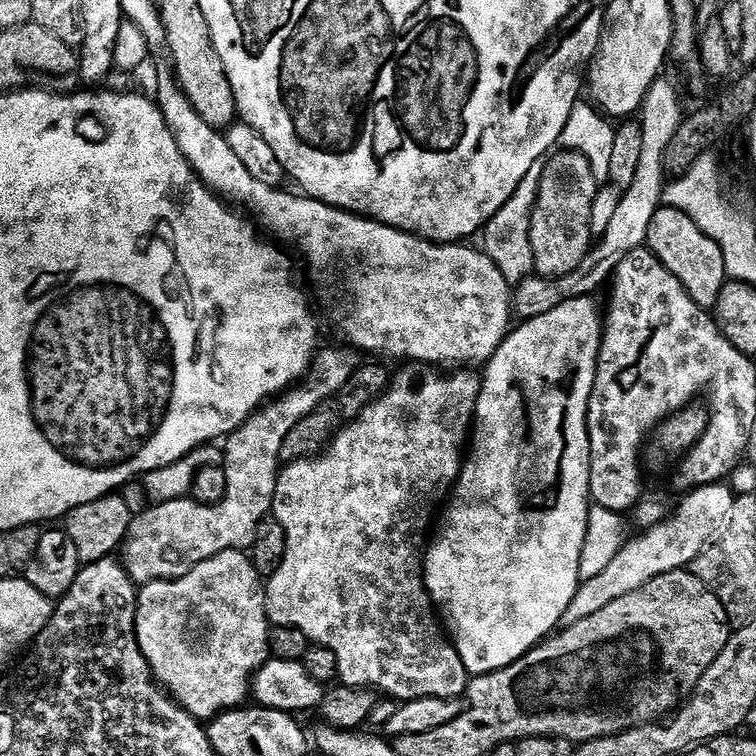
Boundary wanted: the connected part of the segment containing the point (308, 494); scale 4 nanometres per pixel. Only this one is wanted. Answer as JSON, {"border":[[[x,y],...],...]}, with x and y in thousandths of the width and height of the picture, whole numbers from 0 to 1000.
{"border":[[[549,479],[530,487],[534,488],[525,497],[522,493],[517,499],[508,522],[501,524],[471,554],[459,557],[439,581],[439,586],[422,603],[409,603],[406,608],[389,608],[372,618],[365,632],[358,681],[369,690],[378,706],[378,733],[373,738],[373,749],[368,749],[365,758],[353,763],[352,767],[354,817],[366,831],[384,828],[389,833],[399,833],[399,839],[405,839],[405,844],[414,853],[437,860],[447,876],[444,893],[454,909],[496,913],[525,929],[538,929],[553,923],[602,926],[612,922],[612,915],[615,919],[620,914],[622,896],[606,860],[590,840],[589,832],[574,808],[566,782],[561,779],[558,726],[562,724],[563,710],[573,697],[579,673],[589,665],[590,657],[597,652],[603,634],[608,630],[611,604],[616,598],[616,583],[620,581],[630,548],[636,499],[631,493],[628,497],[624,493],[628,491],[624,489],[603,489],[599,491],[603,492],[599,497],[586,497],[582,493],[586,491]]]}

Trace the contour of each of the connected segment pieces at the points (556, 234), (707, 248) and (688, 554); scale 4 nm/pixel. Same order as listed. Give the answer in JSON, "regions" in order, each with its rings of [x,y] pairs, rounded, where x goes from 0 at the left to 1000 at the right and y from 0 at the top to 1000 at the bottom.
{"regions":[[[[737,200],[724,217],[720,234],[712,238],[713,254],[704,280],[700,315],[705,325],[708,358],[718,369],[741,370],[766,357],[786,327],[782,278],[795,245],[790,242],[775,208],[765,201]]],[[[874,272],[860,294],[854,319],[856,327],[877,349],[897,373],[913,389],[915,398],[933,410],[946,409],[950,389],[955,389],[960,374],[955,331],[938,315],[902,278]]],[[[956,639],[944,640],[935,646],[919,647],[918,656],[926,667],[906,675],[901,683],[894,683],[889,689],[874,690],[866,698],[853,702],[848,714],[827,718],[821,728],[806,739],[799,747],[799,762],[778,763],[769,771],[759,788],[759,794],[750,803],[742,827],[751,829],[761,823],[767,823],[780,813],[788,812],[798,803],[804,802],[824,786],[837,784],[847,779],[857,767],[877,757],[905,754],[914,747],[918,738],[927,735],[937,724],[947,716],[959,693],[966,687],[970,657],[963,656]]]]}

